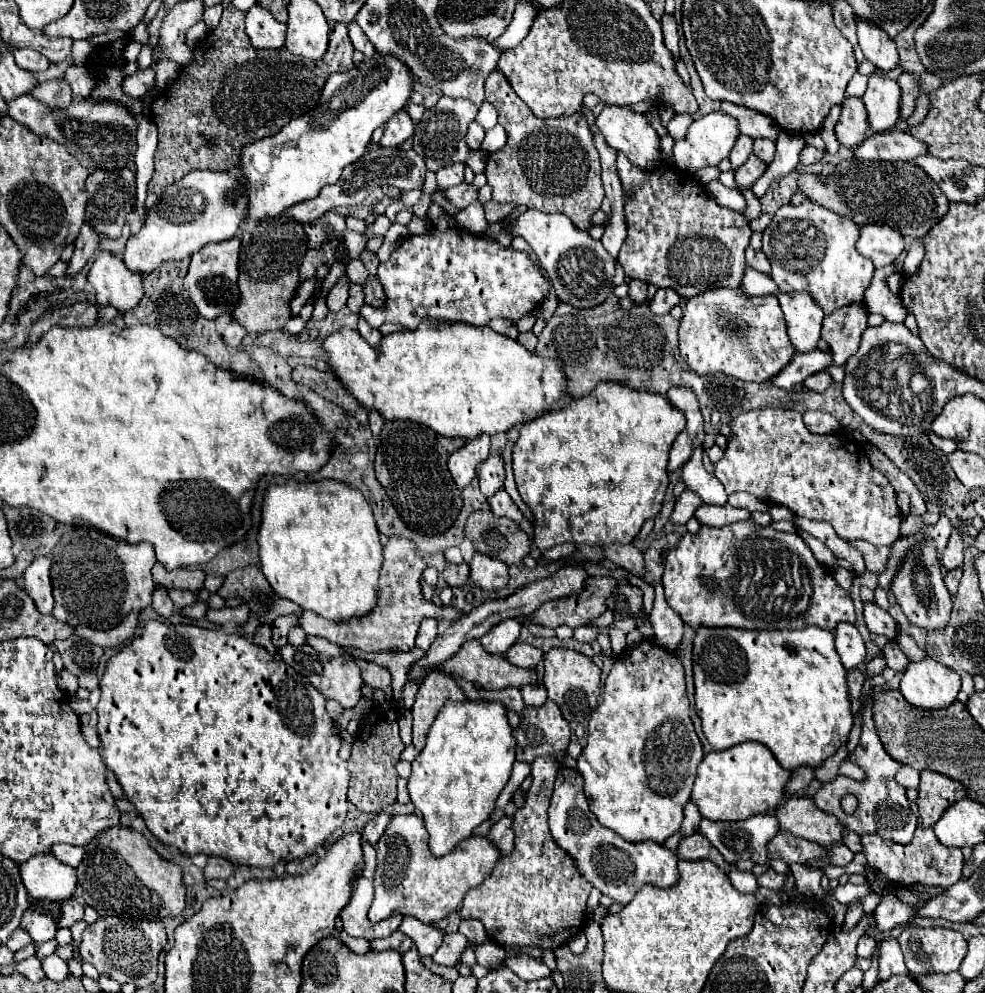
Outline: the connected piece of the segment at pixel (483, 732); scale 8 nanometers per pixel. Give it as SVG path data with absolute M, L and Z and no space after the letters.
M446 702L446 704L442 706L442 710L438 712L434 724L430 726L430 732L428 732L424 750L422 750L420 756L412 762L412 776L408 778L408 792L410 792L410 798L412 798L412 804L414 804L416 812L422 816L424 826L426 826L426 830L428 830L428 834L430 834L428 846L430 846L430 852L432 852L434 856L440 858L440 856L450 854L450 852L456 848L458 842L470 838L470 836L472 836L472 830L478 828L484 820L490 818L498 794L502 792L502 788L504 788L504 786L508 784L508 780L510 780L512 764L514 764L514 760L516 760L514 754L516 754L516 742L514 742L514 736L512 736L512 728L510 728L510 724L508 724L508 720L506 720L506 708L504 708L500 702Z

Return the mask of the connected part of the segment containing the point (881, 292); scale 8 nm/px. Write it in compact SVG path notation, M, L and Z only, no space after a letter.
M894 262L890 266L876 268L874 278L872 278L872 286L864 294L864 302L866 302L866 308L870 312L878 312L886 320L904 322L904 318L906 318L908 312L906 312L906 308L902 308L900 298L896 294L890 294L888 286L886 286L886 278L890 274L902 274L902 266Z

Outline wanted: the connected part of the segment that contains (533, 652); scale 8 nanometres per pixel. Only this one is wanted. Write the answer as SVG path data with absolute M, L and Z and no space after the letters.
M514 642L510 650L504 654L506 660L520 668L536 668L536 664L542 660L542 650L526 644L526 642Z

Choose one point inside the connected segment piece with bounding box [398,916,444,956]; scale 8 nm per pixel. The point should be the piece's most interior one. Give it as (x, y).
(428, 938)

